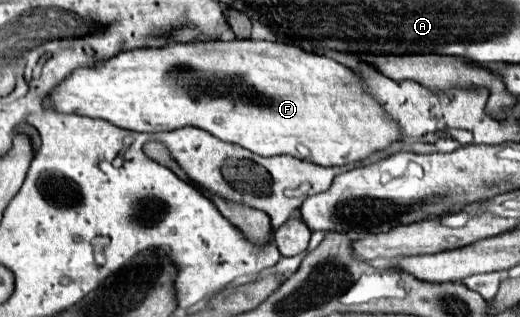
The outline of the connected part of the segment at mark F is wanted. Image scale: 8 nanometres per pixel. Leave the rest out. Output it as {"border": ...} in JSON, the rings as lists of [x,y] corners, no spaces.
{"border":[[[234,39],[124,51],[92,69],[76,69],[52,91],[50,101],[54,109],[62,113],[106,119],[112,125],[130,131],[158,133],[190,125],[204,129],[222,141],[238,143],[262,157],[294,155],[324,167],[362,161],[370,153],[382,151],[400,139],[398,125],[394,125],[374,97],[358,85],[358,79],[348,67],[324,55],[306,53],[296,45],[276,41]]]}

